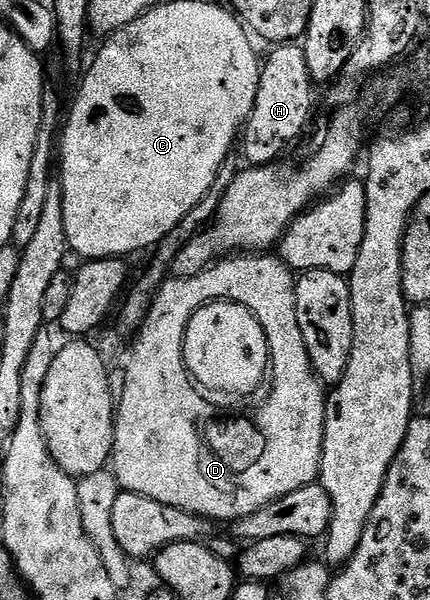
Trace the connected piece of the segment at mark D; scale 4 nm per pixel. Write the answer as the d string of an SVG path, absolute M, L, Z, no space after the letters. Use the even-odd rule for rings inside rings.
M237 254L217 260L212 267L194 278L165 279L156 297L152 299L152 309L148 311L148 316L135 337L136 345L133 346L132 357L128 360L128 373L125 374L122 369L113 367L107 378L111 402L116 405L110 471L123 491L154 498L154 502L162 502L166 506L186 510L190 514L213 522L231 521L230 523L234 524L248 519L261 508L273 504L286 494L294 493L302 486L317 483L326 422L326 388L312 368L312 359L306 350L306 342L302 342L302 330L298 330L296 282L297 277L293 270L276 254ZM196 336L204 340L204 348L208 351L208 356L201 358L200 372L188 372L188 368L195 366L196 360L192 356L184 357L184 344L194 343ZM196 384L208 384L208 400L196 389Z

